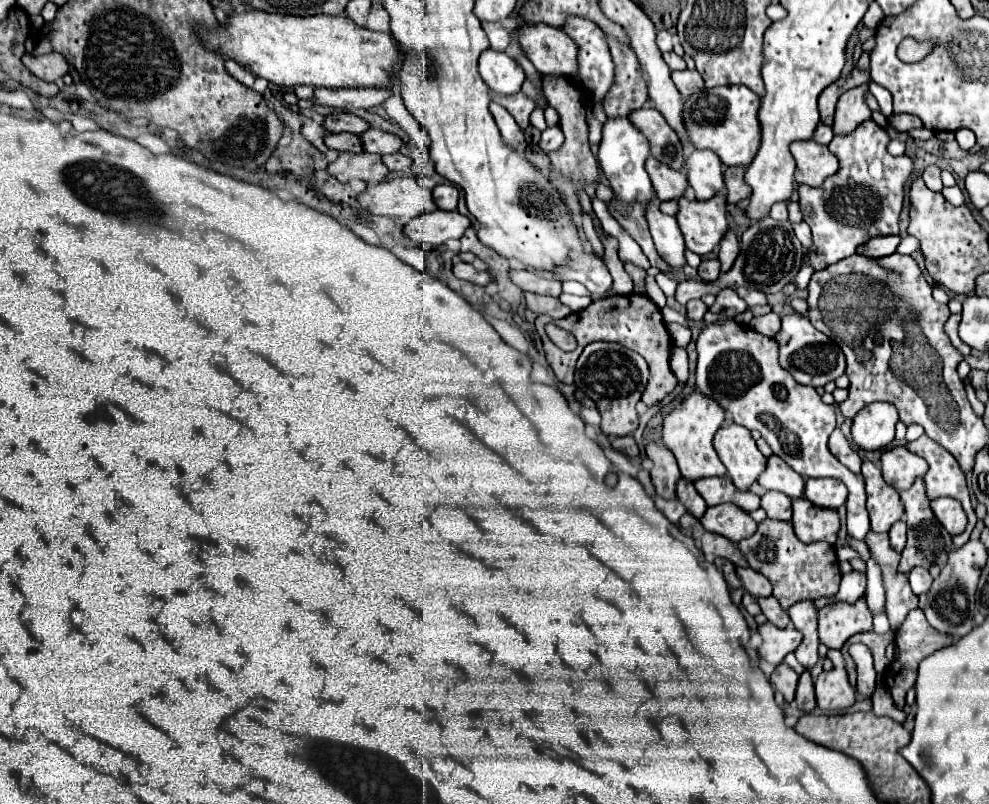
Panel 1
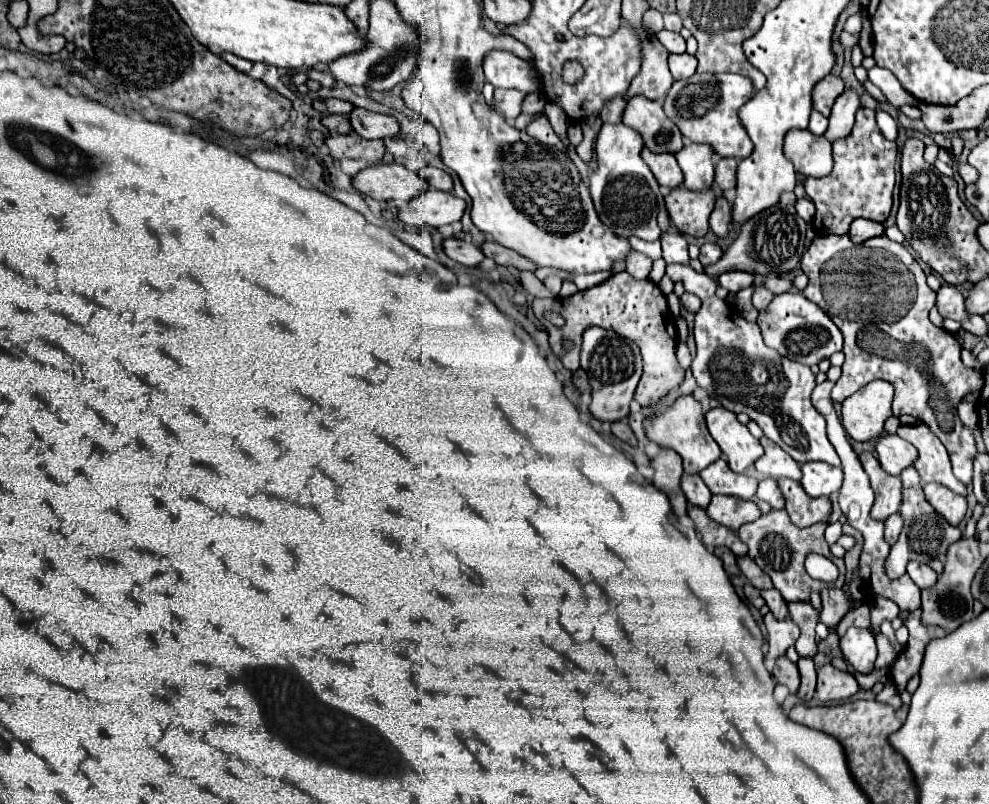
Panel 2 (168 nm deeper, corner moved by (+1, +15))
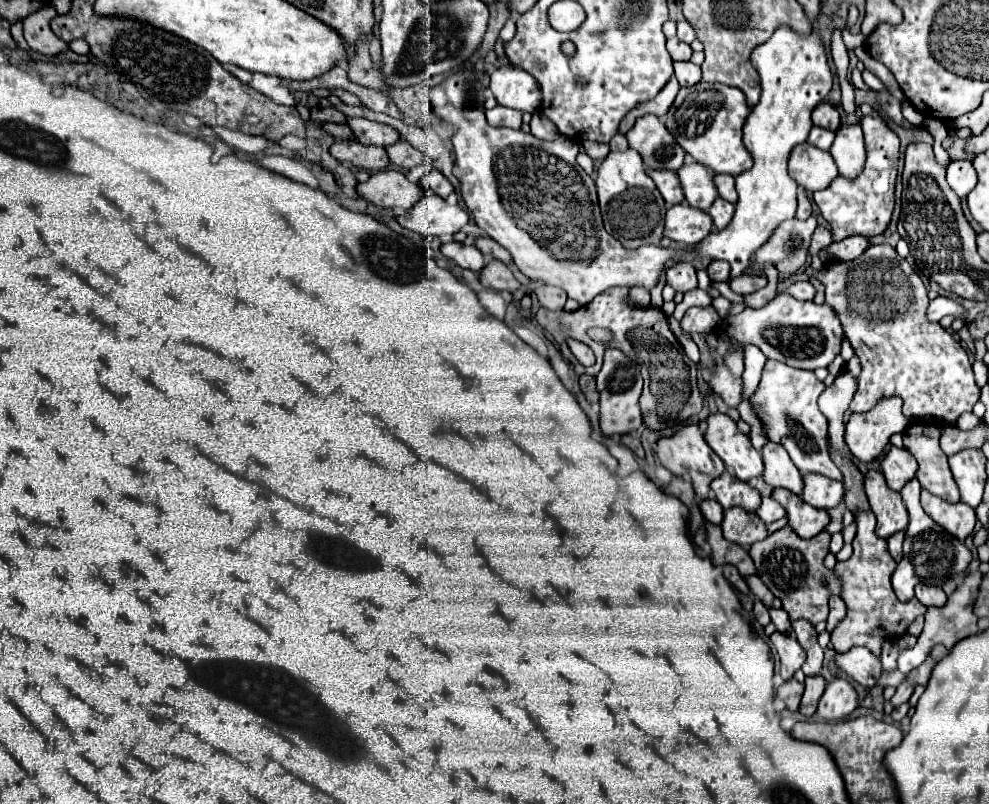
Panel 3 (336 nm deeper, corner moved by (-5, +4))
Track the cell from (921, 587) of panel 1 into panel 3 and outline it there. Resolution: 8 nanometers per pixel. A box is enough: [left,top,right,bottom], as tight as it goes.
[916,584,946,606]

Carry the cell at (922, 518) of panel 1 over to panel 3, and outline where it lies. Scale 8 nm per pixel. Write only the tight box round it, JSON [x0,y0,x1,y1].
[892,478,972,602]

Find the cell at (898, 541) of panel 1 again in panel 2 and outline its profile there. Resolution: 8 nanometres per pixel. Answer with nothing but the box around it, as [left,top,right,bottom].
[884,513,904,545]

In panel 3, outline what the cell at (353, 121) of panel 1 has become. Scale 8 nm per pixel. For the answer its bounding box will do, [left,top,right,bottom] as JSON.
[310,108,346,124]

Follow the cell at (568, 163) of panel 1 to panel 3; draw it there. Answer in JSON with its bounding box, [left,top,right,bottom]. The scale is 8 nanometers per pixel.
[532,114,558,140]

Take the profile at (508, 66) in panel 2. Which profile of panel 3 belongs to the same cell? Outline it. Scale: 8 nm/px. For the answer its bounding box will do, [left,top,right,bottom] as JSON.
[490,66,540,112]

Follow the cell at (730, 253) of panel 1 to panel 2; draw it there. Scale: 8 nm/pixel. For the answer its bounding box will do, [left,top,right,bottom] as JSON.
[710,195,732,239]

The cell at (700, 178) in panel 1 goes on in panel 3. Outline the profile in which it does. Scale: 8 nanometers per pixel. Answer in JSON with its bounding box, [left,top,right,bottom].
[678,162,718,210]

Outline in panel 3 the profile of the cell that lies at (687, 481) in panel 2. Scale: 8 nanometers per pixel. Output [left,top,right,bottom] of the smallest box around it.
[700,496,724,524]

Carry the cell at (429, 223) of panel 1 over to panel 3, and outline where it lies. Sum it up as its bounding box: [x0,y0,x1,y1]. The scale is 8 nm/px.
[396,194,468,236]

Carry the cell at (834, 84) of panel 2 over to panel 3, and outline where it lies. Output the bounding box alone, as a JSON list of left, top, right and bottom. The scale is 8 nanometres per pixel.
[812,102,840,132]

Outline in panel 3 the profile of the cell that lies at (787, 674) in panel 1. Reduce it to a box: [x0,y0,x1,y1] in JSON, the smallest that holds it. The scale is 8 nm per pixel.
[776,678,804,712]

